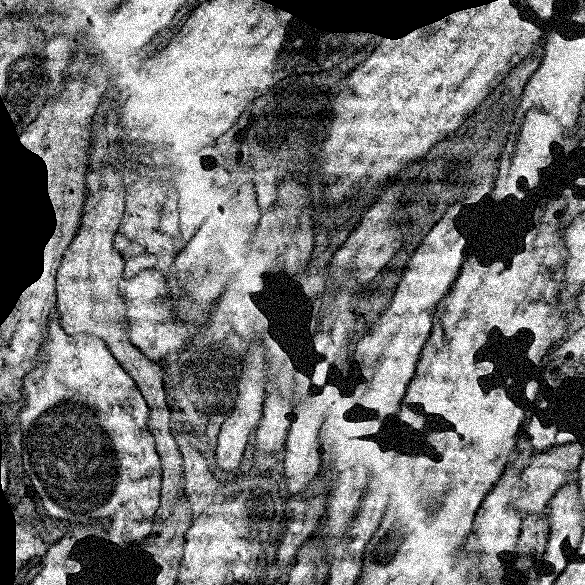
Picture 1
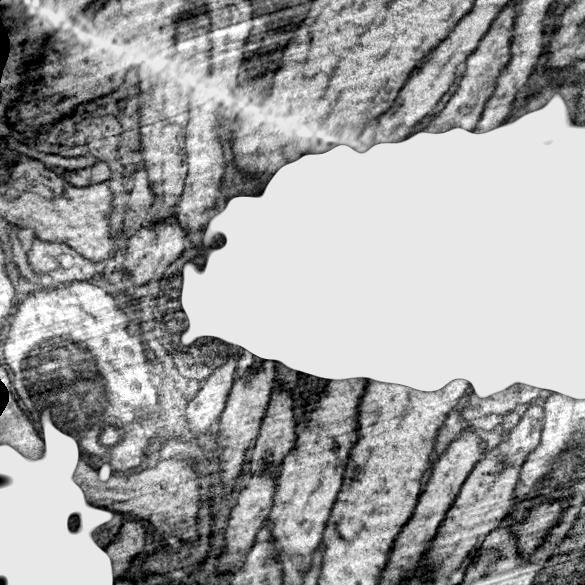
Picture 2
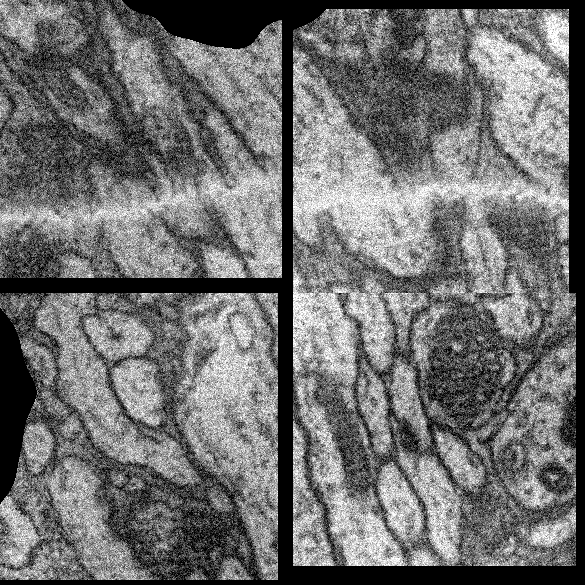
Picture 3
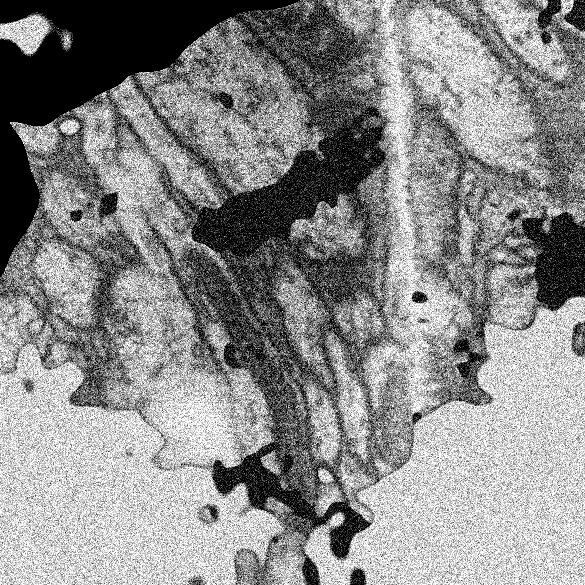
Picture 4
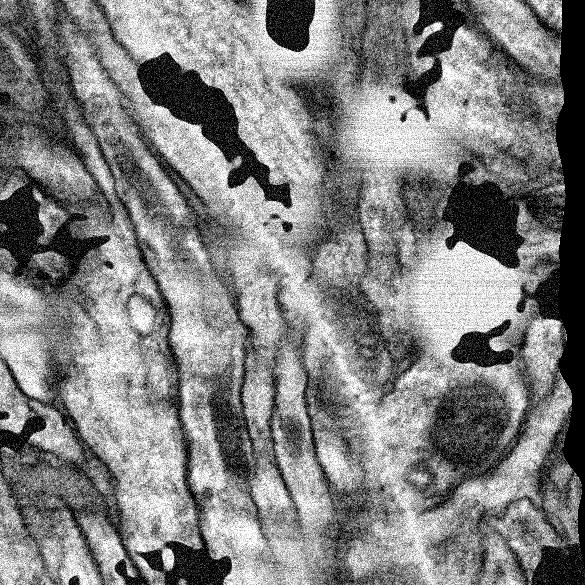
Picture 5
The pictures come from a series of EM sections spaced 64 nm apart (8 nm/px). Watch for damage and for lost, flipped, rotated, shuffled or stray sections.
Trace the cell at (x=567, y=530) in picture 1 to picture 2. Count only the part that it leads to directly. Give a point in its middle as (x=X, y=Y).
(x=484, y=501)

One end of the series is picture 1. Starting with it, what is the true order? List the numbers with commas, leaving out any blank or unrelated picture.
1, 4, 2, 5, 3

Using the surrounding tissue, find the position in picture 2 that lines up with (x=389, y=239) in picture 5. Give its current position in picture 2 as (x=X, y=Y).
(x=154, y=204)

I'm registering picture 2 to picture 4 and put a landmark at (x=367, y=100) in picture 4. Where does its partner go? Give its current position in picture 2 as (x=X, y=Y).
(x=260, y=1)

